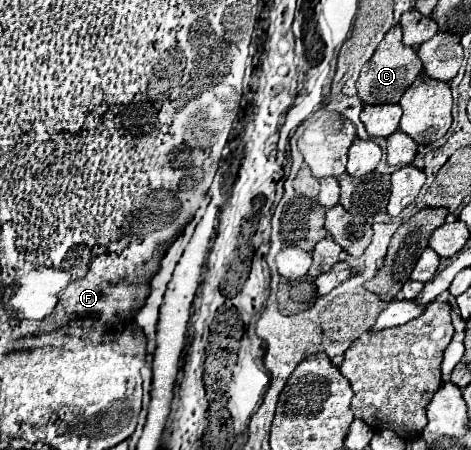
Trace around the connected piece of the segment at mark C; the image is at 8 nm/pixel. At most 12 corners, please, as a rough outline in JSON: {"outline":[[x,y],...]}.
{"outline":[[393,26],[357,80],[365,104],[395,104],[421,72]]}

